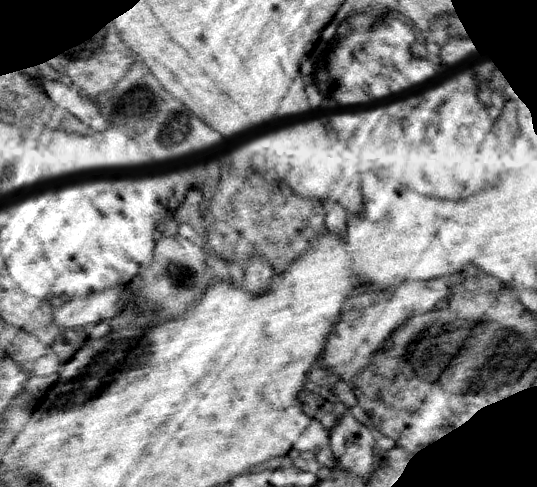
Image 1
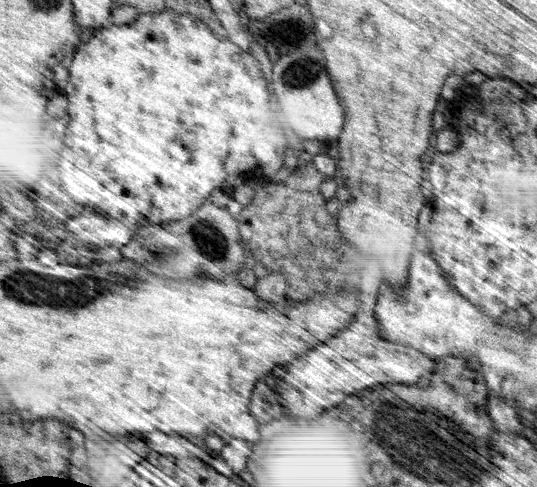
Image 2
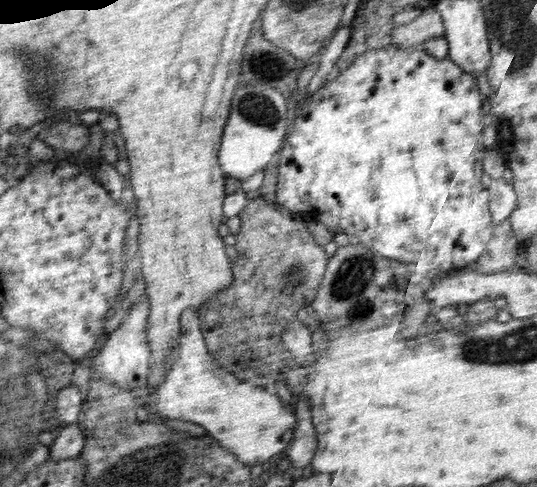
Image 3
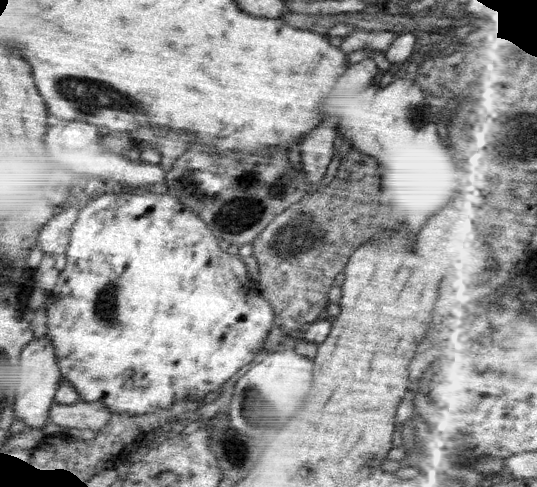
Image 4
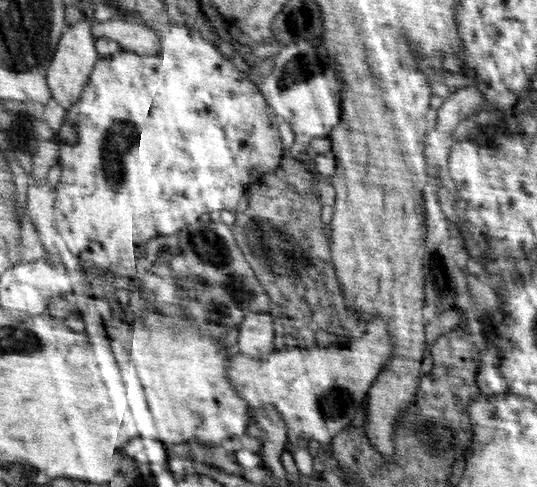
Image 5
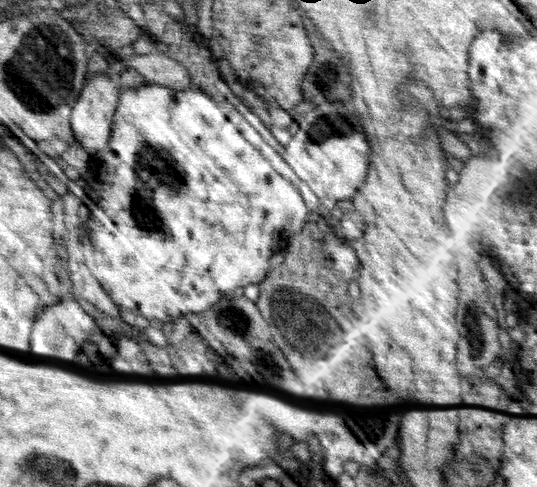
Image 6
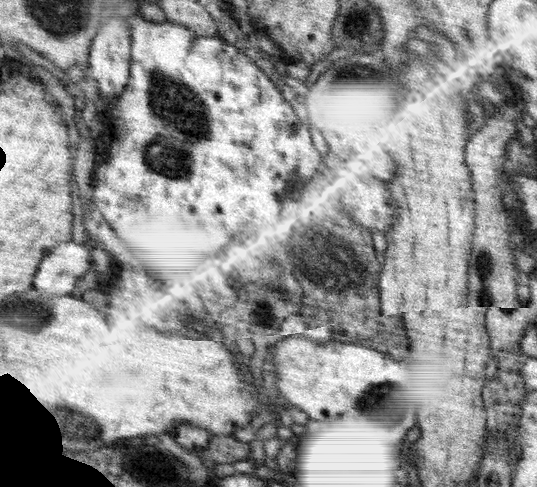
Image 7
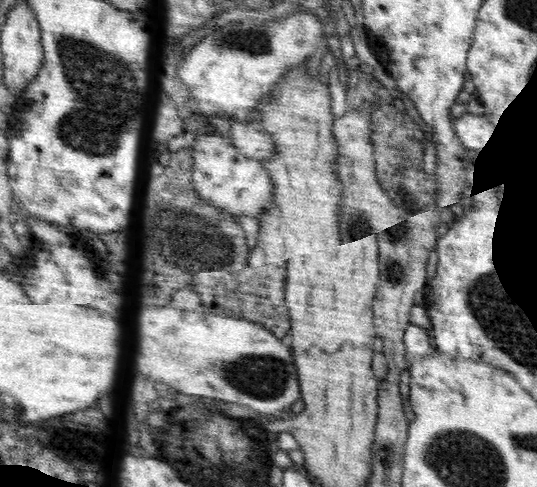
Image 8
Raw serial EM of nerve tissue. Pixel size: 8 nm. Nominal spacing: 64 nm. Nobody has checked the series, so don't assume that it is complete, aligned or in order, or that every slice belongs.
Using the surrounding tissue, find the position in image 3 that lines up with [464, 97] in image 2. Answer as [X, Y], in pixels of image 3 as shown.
[96, 136]

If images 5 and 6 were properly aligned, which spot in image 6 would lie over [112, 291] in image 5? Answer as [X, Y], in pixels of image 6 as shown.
[145, 331]

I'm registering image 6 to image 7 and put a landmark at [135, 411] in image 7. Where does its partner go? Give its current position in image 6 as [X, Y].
[103, 454]

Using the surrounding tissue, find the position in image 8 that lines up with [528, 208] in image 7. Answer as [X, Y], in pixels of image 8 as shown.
[402, 180]

